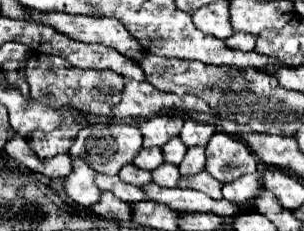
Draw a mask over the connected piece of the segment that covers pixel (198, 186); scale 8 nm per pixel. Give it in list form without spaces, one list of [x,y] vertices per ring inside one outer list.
[[[203,171],[203,173],[195,173],[191,177],[181,177],[177,187],[187,187],[187,189],[203,191],[203,193],[207,193],[213,199],[221,199],[221,187],[223,187],[223,183],[217,181],[217,179],[213,179],[207,171]]]

